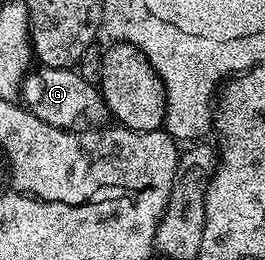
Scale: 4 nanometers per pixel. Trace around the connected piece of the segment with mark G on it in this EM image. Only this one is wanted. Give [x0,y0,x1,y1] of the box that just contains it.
[19,67,109,130]

